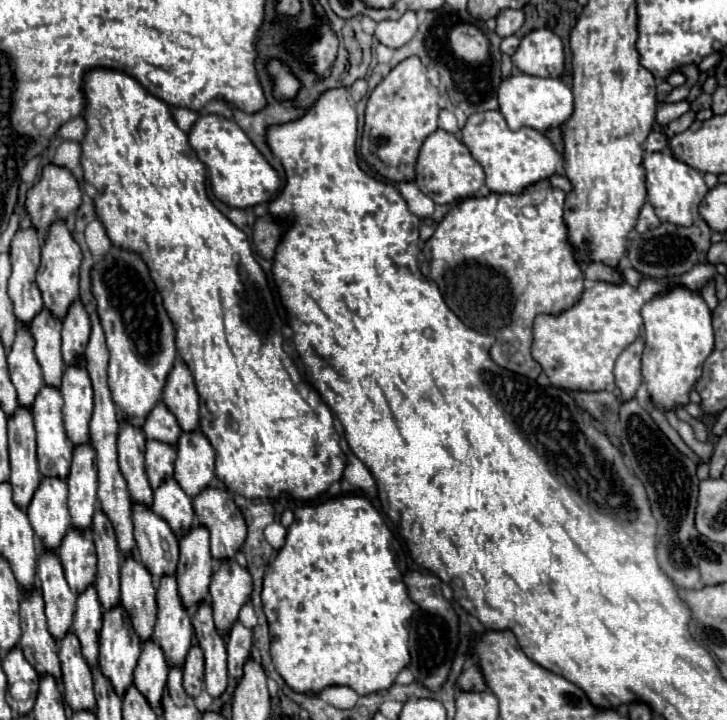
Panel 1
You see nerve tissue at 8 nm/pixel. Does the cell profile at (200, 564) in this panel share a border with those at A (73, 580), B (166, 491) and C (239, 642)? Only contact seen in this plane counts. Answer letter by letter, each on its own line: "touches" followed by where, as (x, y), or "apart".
A: apart
B: touches (187, 531)
C: apart

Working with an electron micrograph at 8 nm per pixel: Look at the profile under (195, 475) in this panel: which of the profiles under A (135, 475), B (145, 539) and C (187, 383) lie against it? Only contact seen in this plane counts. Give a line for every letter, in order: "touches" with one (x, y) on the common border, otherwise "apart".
A: apart
B: apart
C: touches (190, 432)

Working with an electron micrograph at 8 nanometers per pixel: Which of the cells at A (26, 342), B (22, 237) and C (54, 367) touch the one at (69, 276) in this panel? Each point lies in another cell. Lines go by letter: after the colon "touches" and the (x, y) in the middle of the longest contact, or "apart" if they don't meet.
A: apart
B: touches (36, 274)
C: touches (51, 314)

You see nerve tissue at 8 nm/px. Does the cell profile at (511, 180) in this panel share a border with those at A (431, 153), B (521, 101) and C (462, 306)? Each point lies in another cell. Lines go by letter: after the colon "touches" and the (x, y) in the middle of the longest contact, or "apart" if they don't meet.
A: touches (474, 158)
B: touches (521, 127)
C: touches (527, 186)

